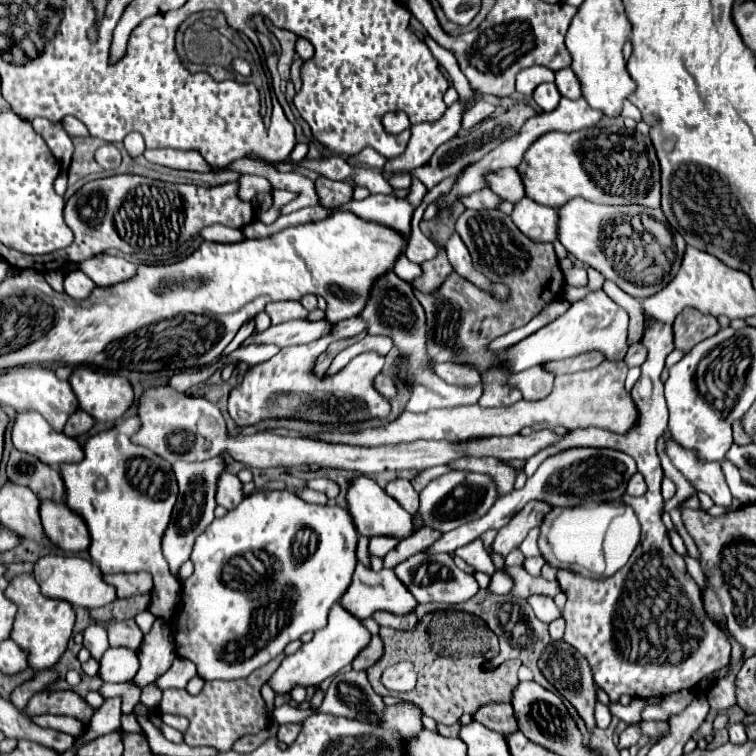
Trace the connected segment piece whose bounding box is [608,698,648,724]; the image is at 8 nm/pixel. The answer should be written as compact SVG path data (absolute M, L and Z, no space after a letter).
M633 699L628 706L623 706L619 702L610 703L608 706L612 716L618 717L626 723L637 723L642 720L641 712L648 704L644 699Z

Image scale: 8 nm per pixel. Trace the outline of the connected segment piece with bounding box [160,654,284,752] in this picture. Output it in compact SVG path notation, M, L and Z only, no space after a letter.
M284 654L276 656L268 666L252 672L252 676L248 678L240 678L240 680L214 680L214 682L206 682L202 678L192 678L186 686L186 690L190 694L200 694L198 696L190 696L186 690L178 690L178 688L170 688L164 690L164 698L160 704L162 714L176 714L176 716L186 716L190 720L192 730L188 730L184 734L184 742L188 746L212 746L218 752L228 752L232 750L232 744L246 736L246 734L258 734L260 730L268 728L270 724L270 716L264 708L264 700L262 700L262 684L274 674L274 670L280 666Z

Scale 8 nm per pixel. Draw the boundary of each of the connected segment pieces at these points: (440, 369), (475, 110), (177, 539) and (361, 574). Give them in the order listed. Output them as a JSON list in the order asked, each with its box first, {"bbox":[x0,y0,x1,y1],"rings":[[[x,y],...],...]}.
[{"bbox":[434,364,480,386],"rings":[[[436,364],[434,372],[454,386],[476,386],[480,382],[480,374],[464,364]]]},{"bbox":[462,100,496,132],"rings":[[[476,100],[476,104],[464,114],[462,118],[462,132],[468,132],[472,126],[476,126],[478,122],[482,122],[484,118],[492,116],[492,112],[496,110],[494,104],[486,102],[486,100]]]},{"bbox":[162,458,224,574],"rings":[[[222,458],[216,460],[206,460],[206,462],[176,462],[174,464],[174,474],[180,486],[180,494],[170,518],[170,524],[162,536],[162,552],[164,558],[170,564],[170,570],[176,574],[178,568],[190,558],[192,544],[196,536],[200,536],[208,524],[214,520],[214,508],[216,508],[216,476],[224,470]]]},{"bbox":[340,562,418,620],"rings":[[[362,562],[356,564],[352,582],[350,582],[348,590],[340,598],[340,606],[344,610],[348,610],[352,616],[360,618],[360,620],[372,616],[376,610],[386,610],[386,612],[394,612],[394,614],[408,614],[408,612],[412,612],[416,608],[416,604],[418,602],[414,600],[414,596],[408,594],[404,584],[400,584],[400,580],[396,580],[396,576],[392,576],[392,570],[374,572],[368,566],[364,566]]]}]

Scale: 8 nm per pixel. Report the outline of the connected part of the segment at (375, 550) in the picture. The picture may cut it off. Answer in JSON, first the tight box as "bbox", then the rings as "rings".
{"bbox":[368,536,400,556],"rings":[[[372,536],[368,550],[370,550],[370,554],[384,556],[384,554],[390,552],[392,548],[396,548],[398,542],[400,542],[400,538],[396,538],[396,536]]]}

